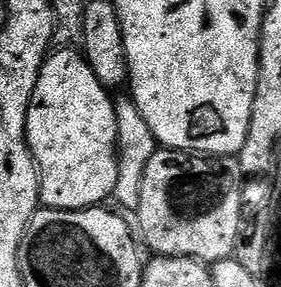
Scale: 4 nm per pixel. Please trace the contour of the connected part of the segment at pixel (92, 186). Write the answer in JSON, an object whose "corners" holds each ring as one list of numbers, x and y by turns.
{"corners":[[76,48,57,49,46,56,27,111,25,140,41,174,42,206,92,209,113,197,117,182,115,101]]}

